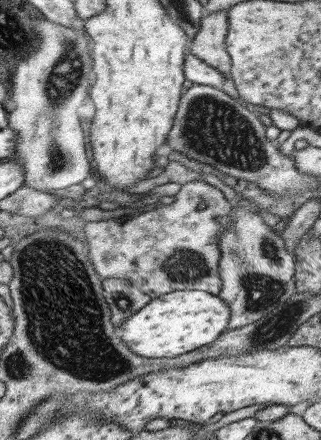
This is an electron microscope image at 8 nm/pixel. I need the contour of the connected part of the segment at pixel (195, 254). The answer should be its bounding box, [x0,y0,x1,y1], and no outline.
[84,180,234,298]

